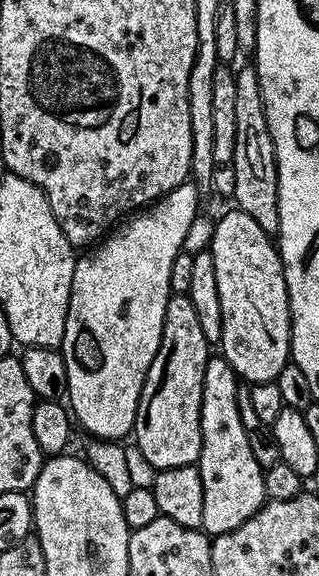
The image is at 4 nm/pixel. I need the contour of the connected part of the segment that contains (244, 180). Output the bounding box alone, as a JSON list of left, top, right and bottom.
[231,67,279,234]

